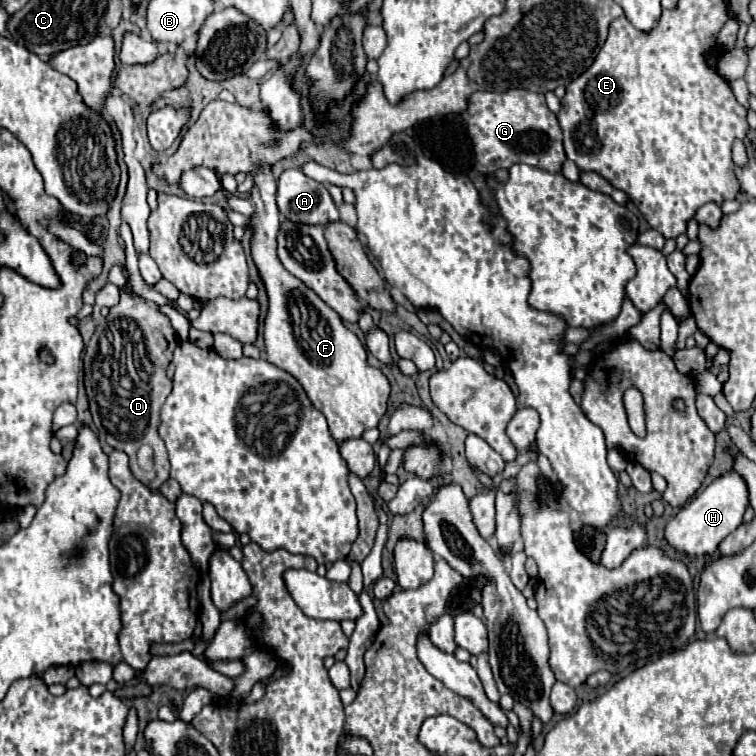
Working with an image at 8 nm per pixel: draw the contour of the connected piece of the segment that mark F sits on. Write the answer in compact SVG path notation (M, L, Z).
M271 167L253 171L251 201L255 213L251 217L251 257L259 269L259 277L269 297L269 309L263 327L265 355L275 367L291 373L305 389L313 407L317 407L327 423L333 441L339 445L345 439L359 439L365 429L379 425L387 411L389 381L377 369L369 367L363 343L353 331L343 325L343 319L301 279L285 271L277 257L279 209L275 203L277 181Z

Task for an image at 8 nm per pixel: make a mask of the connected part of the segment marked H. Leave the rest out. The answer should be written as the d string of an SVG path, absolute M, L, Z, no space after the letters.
M727 471L713 479L701 493L697 493L681 511L667 523L665 539L677 549L691 557L713 555L719 543L743 523L743 513L749 505L749 491L745 479L735 471Z

